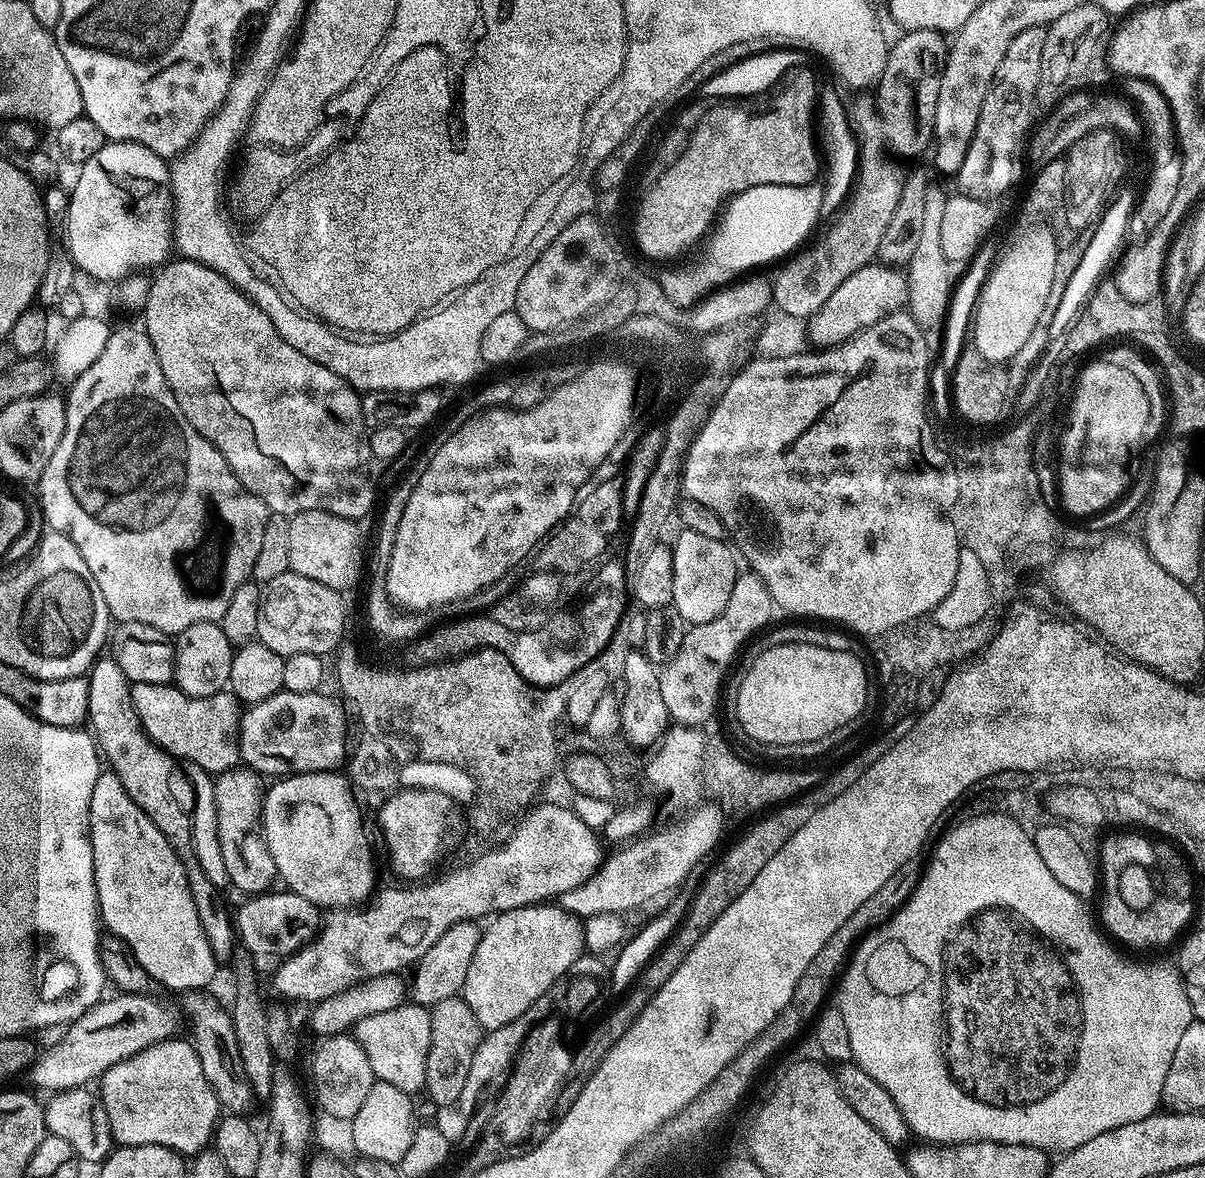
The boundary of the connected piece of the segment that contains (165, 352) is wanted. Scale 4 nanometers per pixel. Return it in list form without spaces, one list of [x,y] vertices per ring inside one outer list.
[[[183,258],[174,260],[165,263],[157,271],[161,272],[156,277],[154,275],[151,277],[148,297],[142,309],[142,317],[144,316],[142,327],[148,333],[150,342],[154,346],[154,354],[158,354],[158,366],[162,366],[162,374],[182,414],[186,414],[186,422],[190,422],[190,426],[194,426],[194,430],[198,430],[202,438],[209,440],[220,451],[222,458],[226,458],[230,470],[242,482],[244,489],[247,492],[253,492],[267,506],[269,513],[277,512],[291,518],[306,510],[322,510],[347,520],[363,521],[363,516],[371,510],[372,503],[376,500],[376,492],[372,489],[372,480],[367,472],[368,464],[370,465],[370,453],[360,405],[361,393],[351,388],[342,378],[338,378],[334,370],[326,370],[326,366],[314,362],[314,358],[306,358],[306,354],[294,350],[290,342],[286,342],[277,334],[274,322],[266,318],[264,311],[244,293],[238,291],[229,280],[222,278],[222,274],[193,260]]]

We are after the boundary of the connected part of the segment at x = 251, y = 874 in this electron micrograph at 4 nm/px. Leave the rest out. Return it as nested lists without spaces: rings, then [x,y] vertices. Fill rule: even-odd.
[[[233,766],[215,777],[214,805],[217,806],[218,814],[218,841],[222,850],[223,861],[226,864],[228,884],[236,887],[244,894],[263,894],[277,883],[278,877],[274,858],[270,858],[270,850],[264,841],[264,825],[262,813],[264,811],[264,794],[266,791],[265,781],[259,772],[247,766]]]

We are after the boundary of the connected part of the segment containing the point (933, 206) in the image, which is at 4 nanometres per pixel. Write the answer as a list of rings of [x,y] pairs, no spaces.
[[[936,184],[928,186],[925,213],[922,217],[921,238],[919,238],[917,249],[914,250],[913,257],[904,272],[908,290],[907,311],[914,318],[915,324],[922,330],[928,351],[932,354],[941,349],[946,314],[952,291],[952,278],[950,280],[952,266],[946,262],[945,254],[942,253],[942,242],[939,236],[948,197],[949,193],[944,192]]]

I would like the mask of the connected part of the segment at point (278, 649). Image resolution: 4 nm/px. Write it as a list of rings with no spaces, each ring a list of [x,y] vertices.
[[[291,570],[286,574],[278,574],[278,578],[263,585],[260,593],[258,630],[256,631],[259,643],[270,646],[270,650],[274,650],[274,654],[282,657],[294,654],[314,654],[327,657],[329,654],[335,653],[345,639],[344,600],[340,596],[343,595],[337,589],[322,586],[322,582],[314,582],[314,578],[306,578]]]

